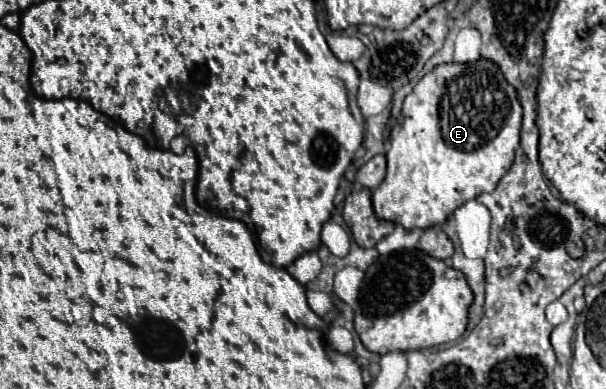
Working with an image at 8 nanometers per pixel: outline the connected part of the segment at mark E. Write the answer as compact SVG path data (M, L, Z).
M479 59L475 63L467 63L467 65L457 65L457 63L445 63L435 67L431 73L427 73L413 89L411 95L407 95L405 103L403 103L403 111L397 119L397 125L391 131L391 149L387 151L387 177L385 181L373 191L373 209L375 215L383 221L389 221L393 225L401 225L403 229L411 231L423 231L427 227L435 227L435 225L443 225L451 211L455 211L455 207L461 207L467 199L477 199L481 193L485 191L493 191L499 183L499 179L507 173L507 169L513 163L513 155L515 149L519 147L519 129L521 129L521 105L515 97L515 89L505 81L503 73L499 71L499 67L487 59Z

